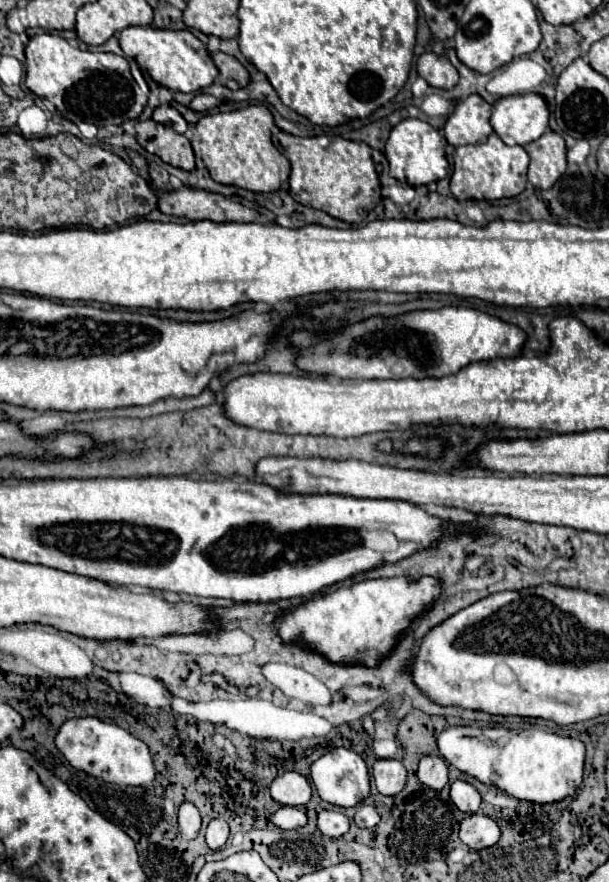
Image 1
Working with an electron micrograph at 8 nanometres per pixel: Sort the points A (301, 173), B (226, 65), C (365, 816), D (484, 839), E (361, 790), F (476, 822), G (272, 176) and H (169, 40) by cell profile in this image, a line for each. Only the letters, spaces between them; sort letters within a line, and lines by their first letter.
A
B
C
D F
E
G
H

